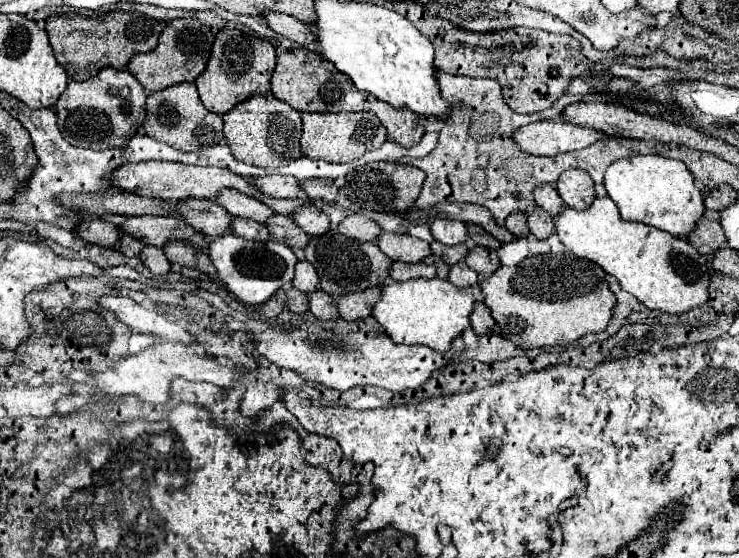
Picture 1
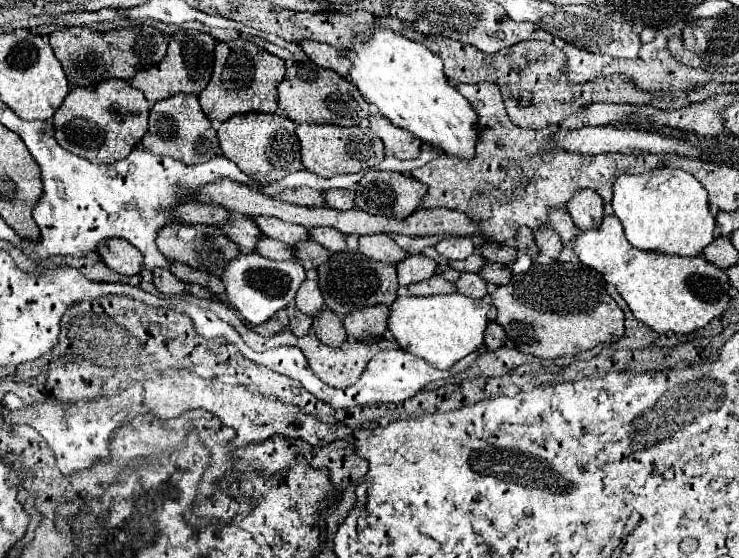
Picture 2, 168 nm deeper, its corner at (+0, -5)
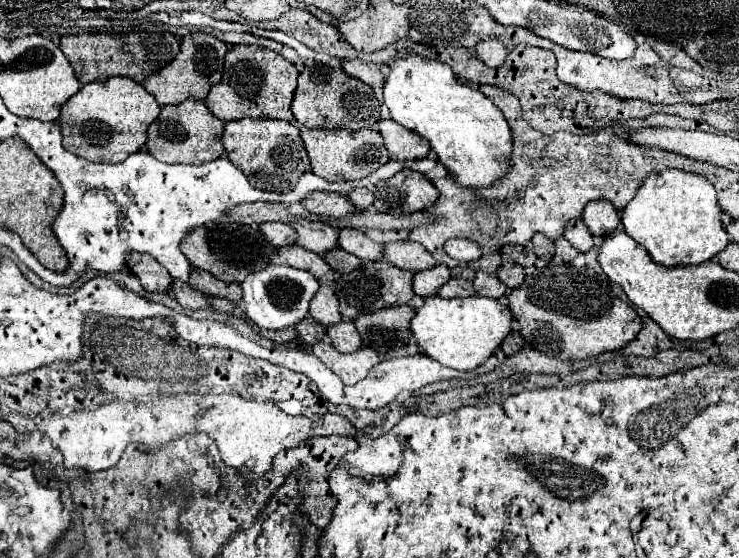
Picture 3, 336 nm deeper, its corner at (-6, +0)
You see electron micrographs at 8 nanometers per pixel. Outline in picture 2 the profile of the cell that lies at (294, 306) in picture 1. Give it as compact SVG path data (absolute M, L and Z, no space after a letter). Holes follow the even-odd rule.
M293 304L287 308L287 314L289 314L289 328L295 336L305 336L309 330L311 330L311 322L313 318L299 312L299 308L295 308Z

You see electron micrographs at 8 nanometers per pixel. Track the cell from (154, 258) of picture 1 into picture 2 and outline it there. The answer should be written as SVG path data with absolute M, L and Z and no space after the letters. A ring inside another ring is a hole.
M157 268L153 272L153 284L159 292L171 296L171 294L181 294L185 292L185 282L181 282L179 278L175 278L169 270L163 270L163 268Z

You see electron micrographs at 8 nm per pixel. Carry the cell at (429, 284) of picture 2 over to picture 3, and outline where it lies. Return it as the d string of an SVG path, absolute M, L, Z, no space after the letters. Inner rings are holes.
M451 279L447 285L439 289L439 297L445 297L445 299L473 297L473 295L475 295L475 287L471 281L465 281L465 279Z

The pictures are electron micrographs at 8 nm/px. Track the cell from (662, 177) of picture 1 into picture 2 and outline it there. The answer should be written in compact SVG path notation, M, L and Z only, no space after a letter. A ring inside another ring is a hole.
M655 168L647 170L643 174L621 174L615 180L615 192L613 192L611 206L615 210L615 216L625 228L627 240L641 248L641 250L659 250L667 254L677 254L677 256L697 256L703 252L703 248L713 240L713 228L715 228L715 218L709 212L709 202L707 202L707 190L695 180L685 170L679 168Z

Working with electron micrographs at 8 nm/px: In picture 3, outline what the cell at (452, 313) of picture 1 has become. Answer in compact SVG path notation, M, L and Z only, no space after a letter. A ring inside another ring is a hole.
M427 297L423 307L415 309L417 315L411 321L411 331L425 355L439 361L445 367L457 369L457 371L473 371L479 365L483 365L497 347L501 347L503 339L513 333L513 313L509 313L509 305L499 299L489 297L465 297L465 299L441 299L441 297Z

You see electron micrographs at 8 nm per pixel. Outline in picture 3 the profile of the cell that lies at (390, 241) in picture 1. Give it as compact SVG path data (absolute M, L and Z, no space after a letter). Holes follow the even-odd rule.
M437 265L433 269L415 273L415 277L413 277L413 291L417 295L421 295L421 297L437 295L439 287L443 287L449 279L451 279L451 271L447 269L447 265Z

